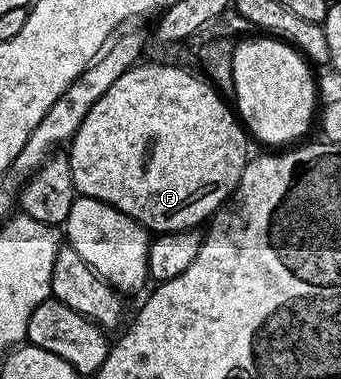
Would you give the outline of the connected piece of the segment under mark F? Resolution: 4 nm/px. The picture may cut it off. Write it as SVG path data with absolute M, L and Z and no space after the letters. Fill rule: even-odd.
M140 62L125 73L121 73L121 77L117 77L117 81L113 81L113 85L109 85L109 89L105 89L105 93L95 102L93 109L89 109L89 113L85 113L85 121L81 121L77 133L69 144L73 185L82 198L108 203L110 207L115 207L121 213L136 219L142 227L147 228L148 232L189 231L206 224L237 189L237 185L241 181L241 173L249 158L249 152L247 152L249 135L242 122L237 118L236 112L229 106L228 100L194 70L192 70L193 72L186 71L185 68L174 67L171 63L147 62Z

